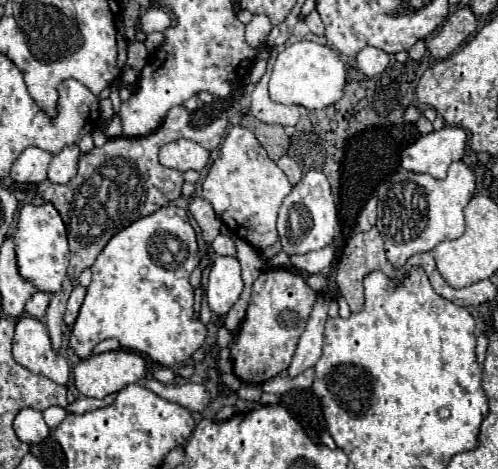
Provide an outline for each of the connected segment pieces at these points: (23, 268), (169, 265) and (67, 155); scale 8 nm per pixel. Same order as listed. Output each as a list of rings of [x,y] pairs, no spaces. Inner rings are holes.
[[[44,202],[42,206],[26,204],[20,210],[18,226],[16,226],[16,232],[12,234],[12,240],[14,240],[14,250],[16,250],[18,274],[26,282],[34,284],[34,288],[40,292],[48,292],[48,294],[58,292],[66,278],[66,268],[68,268],[68,258],[70,258],[66,226],[58,210],[50,202]]]
[[[174,204],[162,206],[160,210],[132,222],[128,228],[112,236],[112,240],[104,246],[90,268],[92,282],[88,286],[80,314],[70,328],[70,346],[74,348],[76,356],[80,360],[88,358],[98,342],[114,338],[122,348],[142,352],[162,366],[176,366],[180,362],[186,362],[206,338],[206,326],[200,322],[200,318],[194,318],[194,290],[188,282],[188,276],[198,266],[198,262],[200,258],[194,228],[188,220],[186,210]]]
[[[76,144],[62,148],[60,154],[56,154],[50,162],[48,168],[48,180],[52,184],[66,184],[76,176],[76,168],[78,168],[78,158],[80,158],[80,150]]]

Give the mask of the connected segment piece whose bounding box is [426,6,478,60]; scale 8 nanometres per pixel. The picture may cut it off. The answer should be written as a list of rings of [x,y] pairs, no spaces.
[[[458,8],[446,22],[444,26],[426,40],[426,46],[430,50],[430,54],[438,60],[448,58],[454,50],[458,50],[462,46],[462,42],[474,34],[478,22],[476,16],[472,12],[472,8]]]

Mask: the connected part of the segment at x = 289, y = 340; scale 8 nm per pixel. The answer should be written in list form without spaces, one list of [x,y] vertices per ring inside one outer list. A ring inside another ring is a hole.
[[[288,268],[262,270],[252,284],[250,306],[238,330],[238,342],[230,350],[234,360],[234,374],[242,382],[262,384],[286,370],[296,352],[298,338],[306,328],[314,302],[316,292],[306,284],[302,274],[294,270],[290,272]]]

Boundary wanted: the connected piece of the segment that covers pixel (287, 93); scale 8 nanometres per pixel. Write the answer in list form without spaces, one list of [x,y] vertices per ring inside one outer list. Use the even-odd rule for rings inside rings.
[[[300,40],[278,54],[270,78],[270,98],[280,104],[298,104],[308,110],[322,110],[344,96],[344,84],[346,64],[340,54],[314,40]]]

